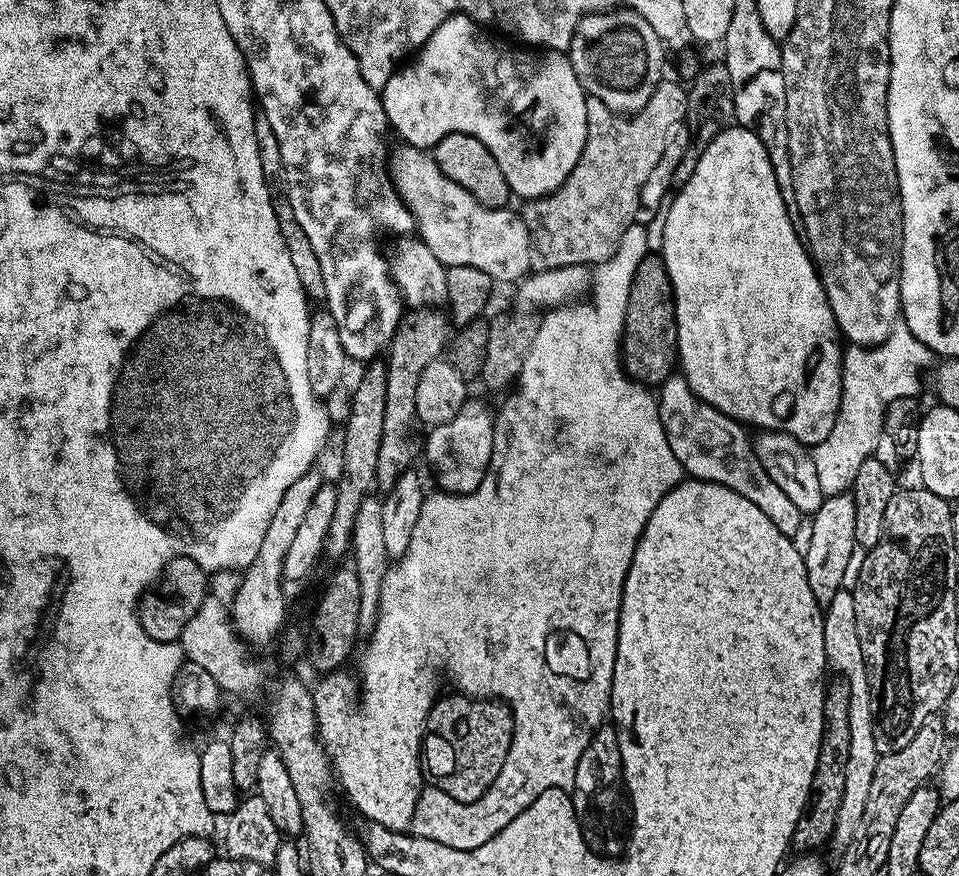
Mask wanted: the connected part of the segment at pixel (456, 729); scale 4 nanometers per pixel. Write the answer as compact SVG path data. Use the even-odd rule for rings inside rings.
M451 693L452 696L439 697L431 710L425 715L425 734L421 741L422 768L425 775L432 778L431 783L449 794L458 802L476 802L478 798L490 790L494 778L506 760L510 750L510 742L514 734L514 718L512 708L503 700L479 700L463 693ZM485 778L476 788L476 780Z

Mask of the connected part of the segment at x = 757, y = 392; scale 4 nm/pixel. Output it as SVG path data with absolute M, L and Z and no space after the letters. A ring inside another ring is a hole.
M729 126L719 132L706 146L698 158L698 166L694 166L694 174L690 174L690 182L679 185L676 197L671 197L664 216L664 249L662 255L664 265L670 274L672 293L676 303L676 329L678 330L679 371L686 378L690 390L700 399L702 404L714 406L722 414L734 418L738 423L751 426L765 432L785 432L805 446L821 444L834 430L834 418L838 414L838 406L842 398L842 337L836 326L836 319L830 310L830 302L826 298L824 283L812 262L811 255L798 231L797 225L786 210L786 202L778 190L778 182L774 178L774 170L770 166L770 158L766 154L766 146L762 146L760 137L748 128Z

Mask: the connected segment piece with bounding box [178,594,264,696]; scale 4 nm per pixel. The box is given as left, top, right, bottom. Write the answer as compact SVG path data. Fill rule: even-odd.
M209 594L198 606L198 614L186 622L186 630L182 630L178 641L178 647L184 651L184 659L189 664L202 666L202 670L214 674L214 682L218 682L221 693L232 696L256 696L264 688L264 668L248 656L249 645L236 633L232 624L230 608L216 597Z

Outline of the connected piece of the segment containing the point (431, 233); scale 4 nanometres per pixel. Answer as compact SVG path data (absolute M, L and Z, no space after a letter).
M411 146L392 148L388 158L388 177L391 178L400 201L416 220L419 239L430 246L430 254L448 268L474 266L486 270L493 282L519 282L529 275L534 264L532 240L524 225L523 215L512 213L511 207L487 208L458 182L446 178L436 160L425 149Z

